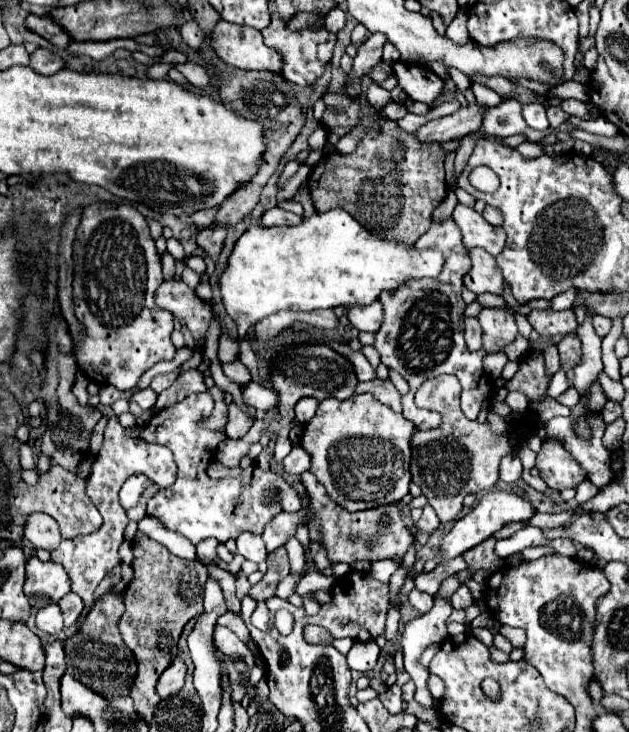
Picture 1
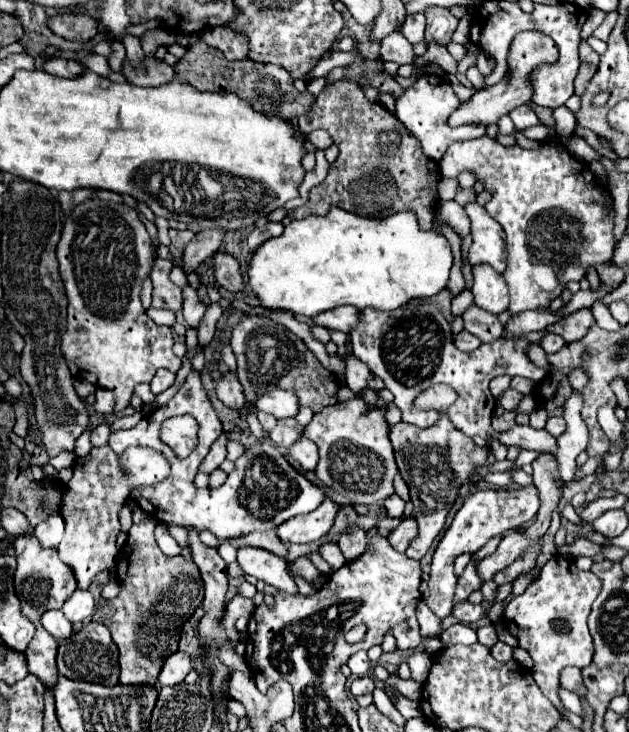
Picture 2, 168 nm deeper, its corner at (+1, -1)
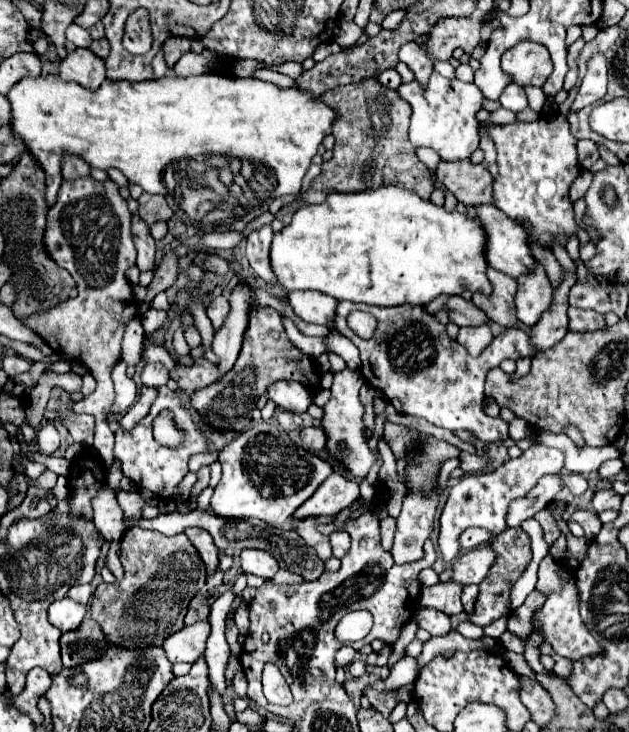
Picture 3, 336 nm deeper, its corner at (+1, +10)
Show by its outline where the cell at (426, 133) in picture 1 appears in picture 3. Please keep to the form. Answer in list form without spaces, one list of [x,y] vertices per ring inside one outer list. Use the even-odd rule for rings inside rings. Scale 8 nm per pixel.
[[[520,41],[504,55],[504,73],[516,81],[516,85],[542,87],[552,73],[550,53],[544,45],[534,41]]]

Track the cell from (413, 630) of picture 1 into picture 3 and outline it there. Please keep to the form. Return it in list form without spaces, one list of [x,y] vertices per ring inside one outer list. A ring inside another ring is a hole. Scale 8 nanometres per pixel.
[[[534,445],[524,451],[518,459],[510,459],[500,465],[492,473],[478,473],[478,475],[464,475],[452,489],[446,501],[446,507],[440,517],[440,553],[444,561],[454,561],[458,557],[458,535],[468,527],[482,527],[488,529],[494,537],[500,535],[506,525],[508,505],[512,499],[522,499],[528,491],[538,483],[540,477],[548,473],[560,473],[564,469],[564,451],[548,449],[542,445]]]

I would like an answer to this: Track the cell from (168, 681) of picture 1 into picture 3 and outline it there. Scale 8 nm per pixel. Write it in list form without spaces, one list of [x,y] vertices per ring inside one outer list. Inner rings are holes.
[[[198,621],[190,627],[184,627],[176,631],[172,637],[168,637],[162,643],[162,649],[166,651],[166,657],[170,663],[192,663],[198,655],[202,655],[206,647],[206,637],[210,633],[208,621]]]

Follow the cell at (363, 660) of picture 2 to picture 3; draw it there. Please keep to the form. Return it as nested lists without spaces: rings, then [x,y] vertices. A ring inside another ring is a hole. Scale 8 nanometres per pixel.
[[[344,645],[344,647],[336,653],[336,665],[340,665],[340,667],[348,667],[348,665],[354,661],[354,655],[356,655],[356,651],[354,651],[352,647]]]

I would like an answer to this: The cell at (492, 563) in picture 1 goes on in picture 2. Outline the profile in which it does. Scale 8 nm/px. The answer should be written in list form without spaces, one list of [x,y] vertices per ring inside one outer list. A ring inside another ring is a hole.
[[[470,562],[464,572],[458,576],[458,584],[456,584],[456,594],[454,594],[454,606],[460,604],[462,600],[468,600],[468,596],[474,592],[474,590],[480,590],[478,586],[478,576],[474,572],[474,564],[478,562]]]

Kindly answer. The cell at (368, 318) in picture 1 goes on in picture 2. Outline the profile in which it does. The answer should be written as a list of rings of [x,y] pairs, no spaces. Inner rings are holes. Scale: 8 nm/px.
[[[338,306],[330,312],[320,312],[316,316],[312,316],[312,324],[316,326],[324,326],[326,330],[342,330],[342,332],[350,332],[350,328],[354,326],[354,316],[358,316],[358,308],[350,308],[350,306]]]

